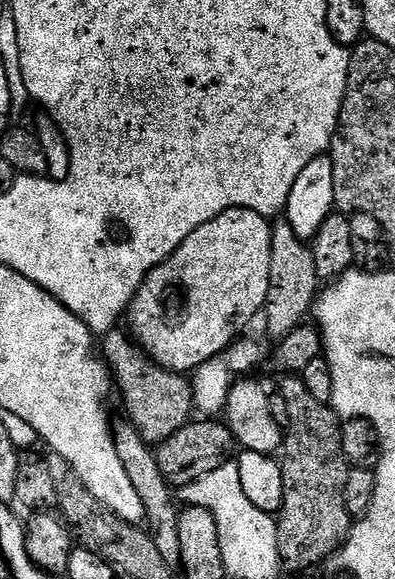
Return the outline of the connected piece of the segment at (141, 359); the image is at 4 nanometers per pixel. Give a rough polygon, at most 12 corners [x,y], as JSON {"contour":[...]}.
{"contour":[[125,329],[100,354],[147,444],[191,421],[191,381],[155,363]]}

